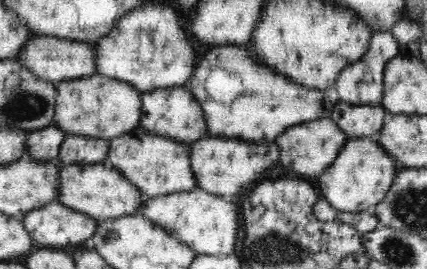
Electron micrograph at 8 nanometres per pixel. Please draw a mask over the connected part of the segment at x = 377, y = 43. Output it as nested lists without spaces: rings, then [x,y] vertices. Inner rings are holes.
[[[374,32],[370,41],[370,49],[356,63],[348,64],[337,77],[335,83],[340,101],[351,106],[380,105],[383,94],[383,75],[388,60],[398,57],[401,45],[391,32]]]

